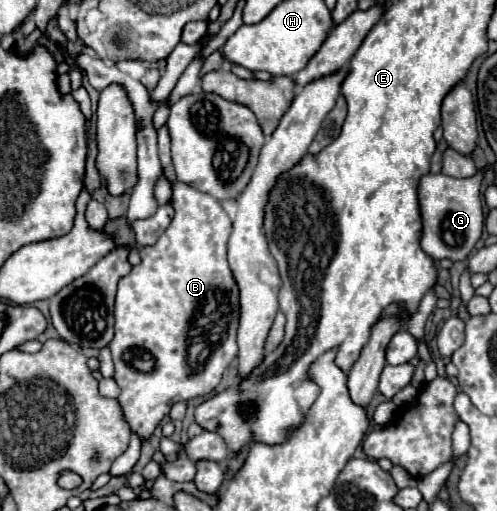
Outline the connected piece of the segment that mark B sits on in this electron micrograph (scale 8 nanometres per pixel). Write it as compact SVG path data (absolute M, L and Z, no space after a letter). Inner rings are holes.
M166 126L158 130L158 150L160 150L164 178L172 184L170 204L176 214L166 232L154 246L140 248L142 262L120 278L116 308L114 308L116 334L114 340L110 342L112 360L116 366L114 380L122 390L118 402L124 410L126 422L140 438L148 438L154 432L154 428L170 412L170 406L174 402L210 394L218 386L226 366L238 354L238 344L236 344L236 332L240 322L238 284L226 260L226 244L232 232L232 220L224 212L222 204L214 202L210 194L202 194L200 190L194 190L192 186L186 186L184 182L176 180L170 158L170 136ZM146 360L150 360L152 364L150 370L146 370L142 364Z

